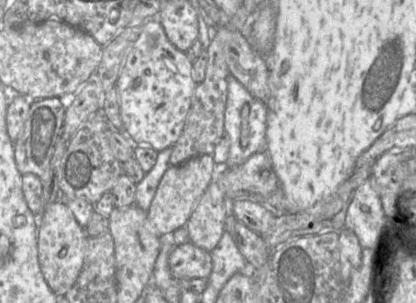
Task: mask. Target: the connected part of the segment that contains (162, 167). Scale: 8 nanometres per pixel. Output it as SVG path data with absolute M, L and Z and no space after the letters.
M172 146L163 149L157 154L157 160L153 168L145 174L144 178L136 186L135 205L144 211L148 211L158 185L169 168L169 158Z

